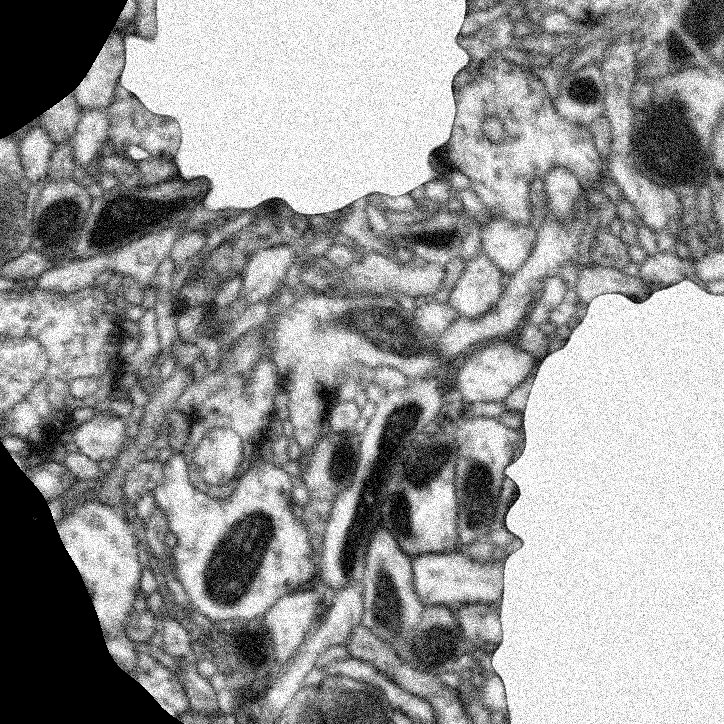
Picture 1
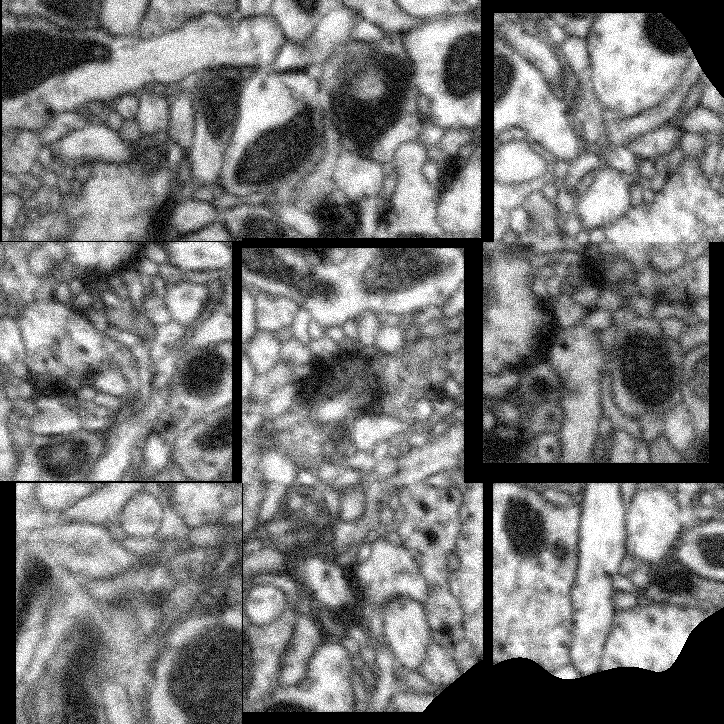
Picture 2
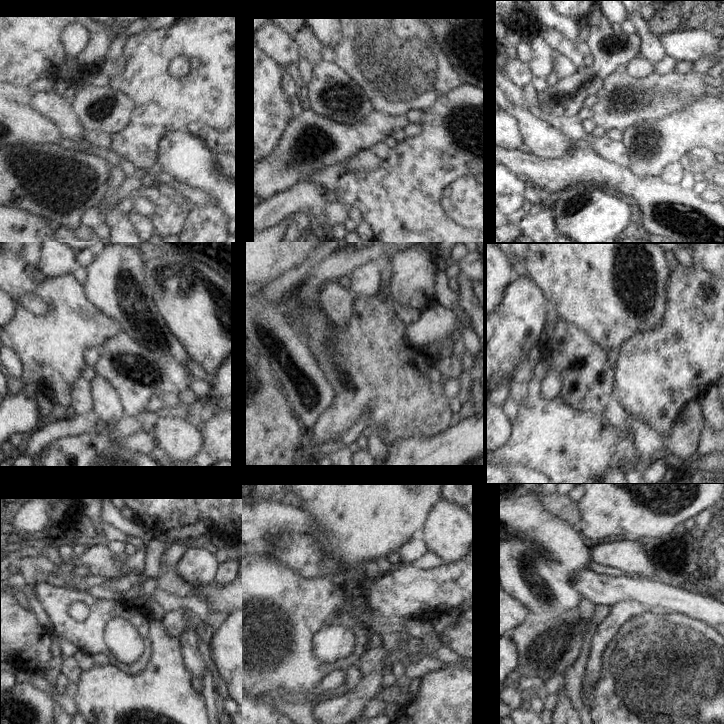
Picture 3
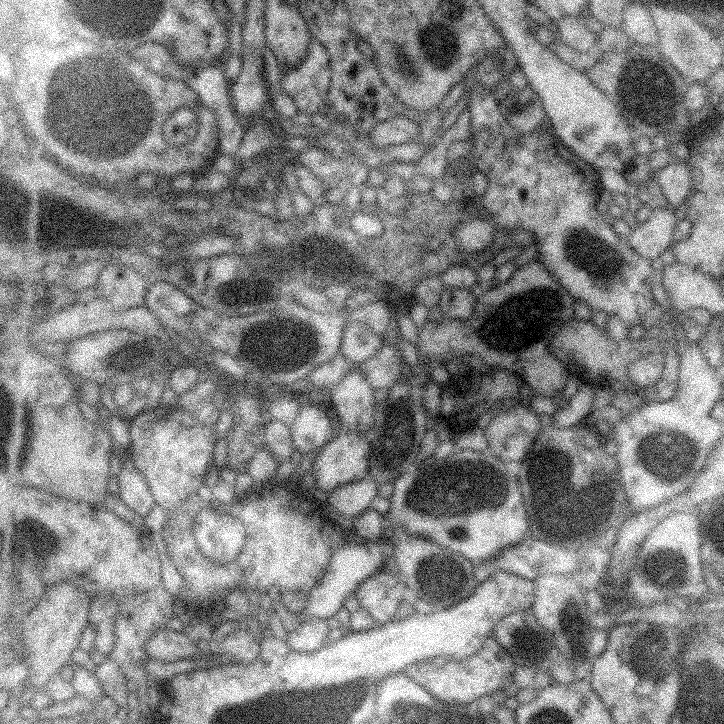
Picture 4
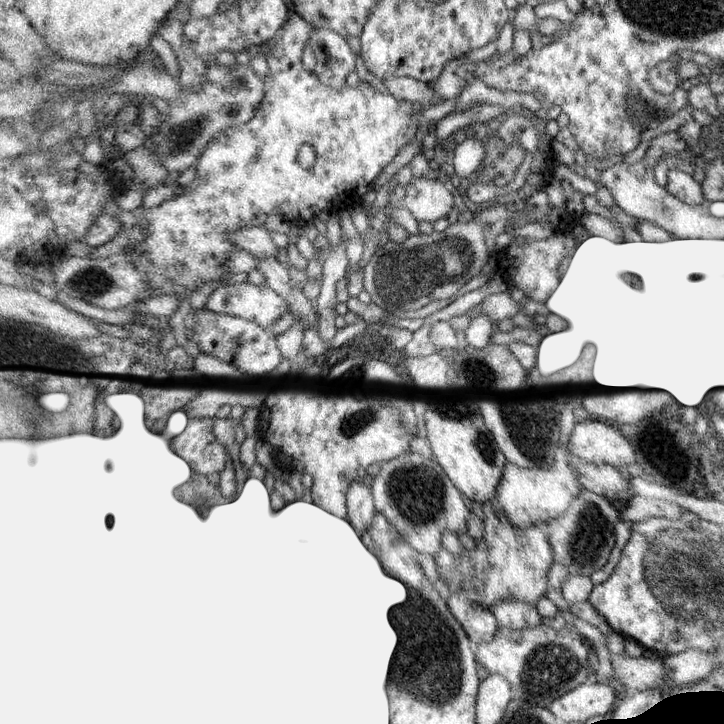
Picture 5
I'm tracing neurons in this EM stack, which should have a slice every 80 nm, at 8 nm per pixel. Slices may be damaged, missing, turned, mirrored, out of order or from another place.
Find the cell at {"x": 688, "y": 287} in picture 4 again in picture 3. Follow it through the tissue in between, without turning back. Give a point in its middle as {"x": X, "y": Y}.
{"x": 197, "y": 566}

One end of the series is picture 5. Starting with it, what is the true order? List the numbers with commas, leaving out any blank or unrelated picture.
5, 3, 1, 2, 4

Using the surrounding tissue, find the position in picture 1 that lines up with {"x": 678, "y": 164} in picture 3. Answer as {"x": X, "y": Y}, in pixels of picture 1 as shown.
{"x": 371, "y": 369}

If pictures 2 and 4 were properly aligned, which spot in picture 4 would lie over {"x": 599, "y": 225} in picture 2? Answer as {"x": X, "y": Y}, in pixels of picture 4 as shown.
{"x": 680, "y": 269}

